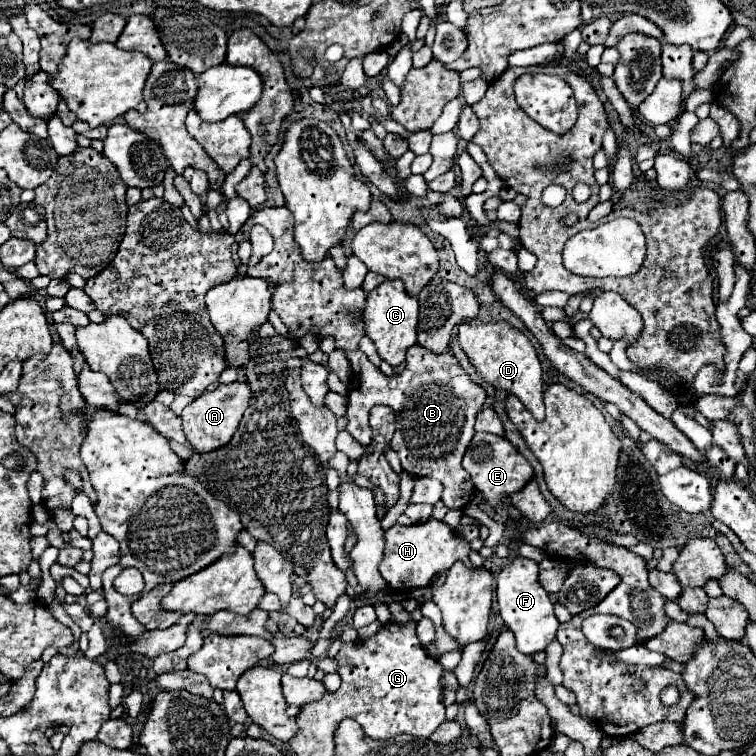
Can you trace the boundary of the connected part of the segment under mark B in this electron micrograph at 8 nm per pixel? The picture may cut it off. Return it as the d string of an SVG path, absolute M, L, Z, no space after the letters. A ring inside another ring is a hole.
M420 345L411 346L406 352L403 373L385 377L361 349L349 351L347 359L353 369L349 383L349 407L347 407L347 433L367 447L371 441L369 411L373 405L389 405L395 415L393 449L397 451L403 469L415 477L431 477L443 483L443 503L449 509L465 509L473 497L475 485L469 473L463 469L461 459L471 443L475 431L477 411L485 405L485 391L475 385L461 369L453 353L435 355Z

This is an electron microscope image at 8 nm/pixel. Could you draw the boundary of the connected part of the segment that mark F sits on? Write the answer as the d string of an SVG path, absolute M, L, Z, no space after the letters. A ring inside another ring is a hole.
M525 557L511 559L497 577L497 603L501 619L505 621L507 629L517 639L517 649L525 655L535 655L547 649L547 643L555 639L559 621L553 615L553 603L547 591L539 585L539 565Z

